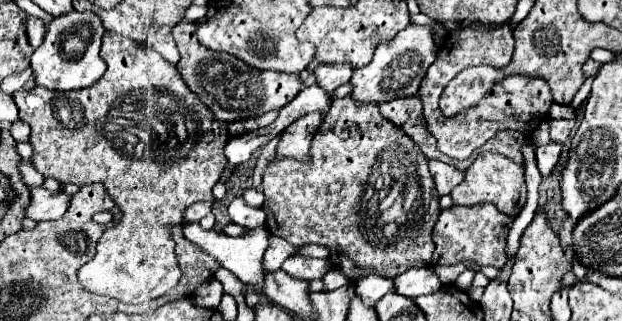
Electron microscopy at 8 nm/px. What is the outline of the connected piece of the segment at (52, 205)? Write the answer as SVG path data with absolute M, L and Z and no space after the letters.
M30 188L32 202L28 218L32 220L58 220L70 206L70 196L64 192L50 192L44 188Z

